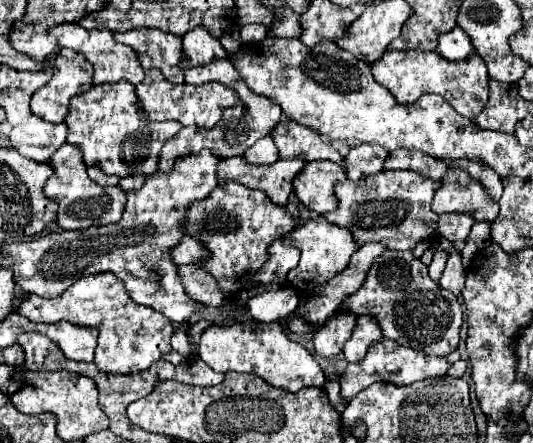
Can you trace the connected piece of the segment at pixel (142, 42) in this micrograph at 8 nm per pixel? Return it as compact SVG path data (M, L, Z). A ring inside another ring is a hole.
M133 28L131 32L113 32L115 40L121 44L131 46L137 52L139 64L143 66L143 70L161 70L163 76L173 82L173 84L181 84L183 82L183 70L179 68L179 60L183 56L183 48L181 48L181 38L169 32L161 32L155 28Z

